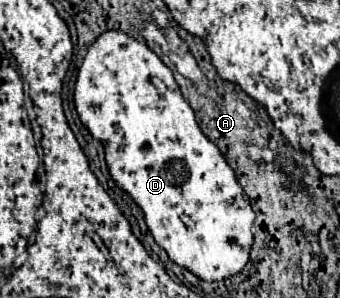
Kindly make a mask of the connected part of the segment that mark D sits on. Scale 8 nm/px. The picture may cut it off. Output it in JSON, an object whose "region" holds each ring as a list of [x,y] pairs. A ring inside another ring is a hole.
{"region":[[[105,31],[89,47],[83,65],[79,67],[73,99],[81,123],[105,145],[105,161],[111,177],[143,209],[145,223],[155,237],[155,243],[167,251],[169,259],[203,281],[221,281],[241,273],[253,245],[251,227],[255,213],[219,147],[199,129],[195,113],[181,95],[169,67],[145,43],[123,31]],[[153,77],[167,85],[165,93],[155,89],[151,83]]]}

